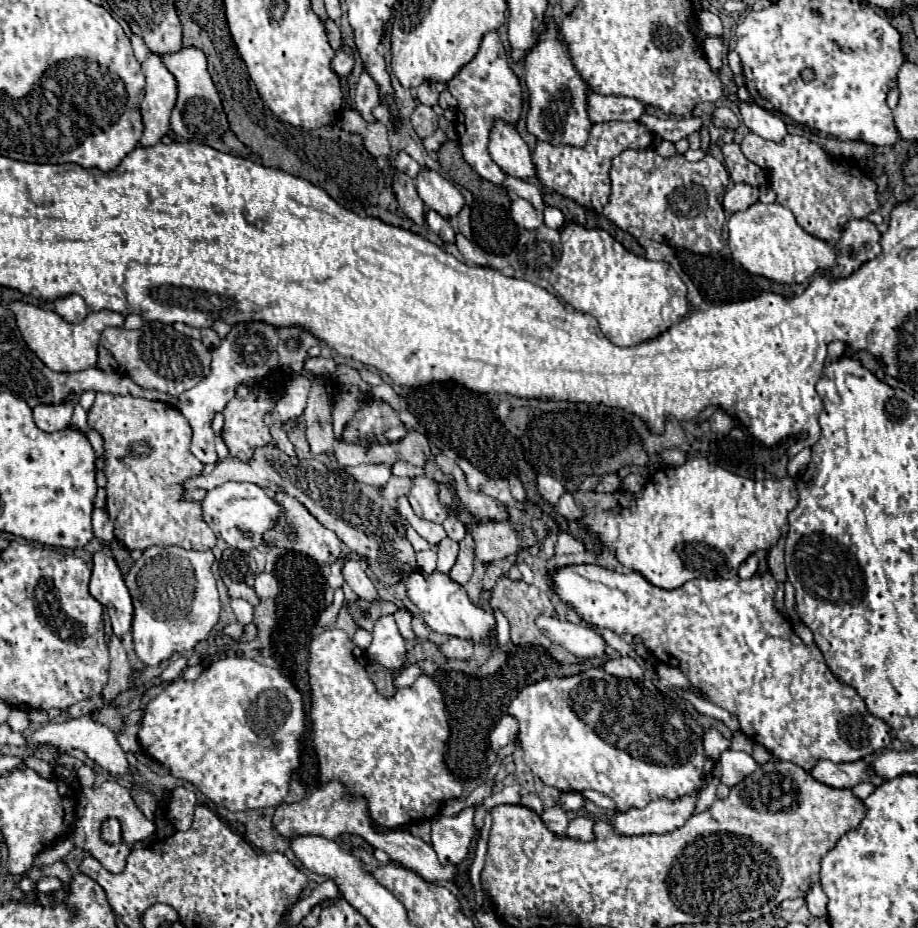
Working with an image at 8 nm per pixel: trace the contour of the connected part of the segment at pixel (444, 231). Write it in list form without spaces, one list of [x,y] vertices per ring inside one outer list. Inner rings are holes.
[[[427,211],[427,225],[433,233],[437,233],[445,243],[455,243],[455,231],[445,217],[435,211]]]

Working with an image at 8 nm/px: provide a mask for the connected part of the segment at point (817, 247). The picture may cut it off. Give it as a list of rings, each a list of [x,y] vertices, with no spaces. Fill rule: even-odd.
[[[753,203],[747,211],[733,213],[727,221],[727,229],[727,245],[733,259],[753,275],[761,275],[777,283],[805,283],[815,273],[827,271],[835,265],[833,247],[803,231],[793,213],[779,203]]]

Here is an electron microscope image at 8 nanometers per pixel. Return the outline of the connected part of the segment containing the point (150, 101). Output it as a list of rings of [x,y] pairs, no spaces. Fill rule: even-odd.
[[[151,53],[145,59],[141,69],[147,79],[145,99],[141,101],[141,113],[145,125],[141,145],[149,147],[159,143],[161,137],[169,133],[169,117],[177,101],[177,81],[163,65],[161,57],[155,53]]]

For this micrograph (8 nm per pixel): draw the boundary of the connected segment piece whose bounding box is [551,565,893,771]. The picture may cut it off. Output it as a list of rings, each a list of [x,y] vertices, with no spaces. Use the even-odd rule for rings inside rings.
[[[569,565],[569,567],[559,567],[551,573],[551,585],[555,589],[555,593],[559,595],[561,601],[565,601],[569,607],[573,607],[577,611],[577,615],[587,621],[589,625],[593,627],[599,627],[599,629],[609,629],[617,635],[625,635],[629,633],[631,637],[639,637],[641,643],[651,649],[651,653],[655,655],[657,661],[661,663],[667,663],[671,667],[679,667],[683,671],[683,675],[689,679],[689,685],[695,689],[695,693],[705,699],[705,701],[711,701],[723,709],[727,709],[731,715],[735,715],[739,719],[739,725],[741,725],[741,731],[751,739],[751,741],[757,741],[761,743],[777,761],[791,761],[799,767],[803,767],[805,771],[811,771],[815,767],[817,761],[821,759],[829,759],[829,761],[835,761],[835,763],[845,763],[845,761],[857,761],[857,759],[865,759],[865,757],[871,757],[883,749],[887,749],[891,745],[891,739],[893,739],[893,729],[881,721],[879,717],[871,715],[863,697],[859,697],[859,693],[841,683],[833,673],[831,669],[827,667],[825,659],[823,659],[823,653],[819,651],[819,647],[813,643],[813,645],[805,645],[799,635],[795,635],[795,631],[791,629],[789,621],[783,617],[783,613],[775,607],[775,591],[777,591],[777,585],[775,585],[775,579],[773,575],[767,571],[763,575],[755,575],[751,579],[739,579],[737,575],[731,577],[731,579],[691,579],[687,583],[683,583],[681,587],[677,589],[661,589],[661,587],[655,587],[651,585],[641,573],[637,571],[629,571],[629,573],[619,573],[619,571],[611,571],[611,569],[605,569],[601,565]]]

